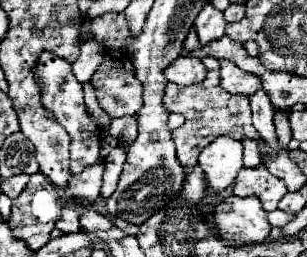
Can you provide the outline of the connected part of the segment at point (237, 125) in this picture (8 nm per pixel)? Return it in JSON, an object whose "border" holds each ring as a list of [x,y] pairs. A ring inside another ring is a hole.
{"border":[[[208,56],[203,58],[202,62],[208,70],[206,80],[202,84],[178,86],[168,82],[164,88],[164,98],[162,98],[162,104],[168,112],[178,112],[186,118],[186,122],[174,130],[174,144],[176,144],[178,160],[182,166],[194,166],[202,148],[208,146],[220,134],[234,136],[236,140],[242,140],[242,136],[246,136],[246,138],[258,140],[260,144],[260,136],[256,136],[256,130],[252,128],[252,122],[250,122],[248,98],[242,94],[230,94],[220,86],[220,62],[216,58]]]}

